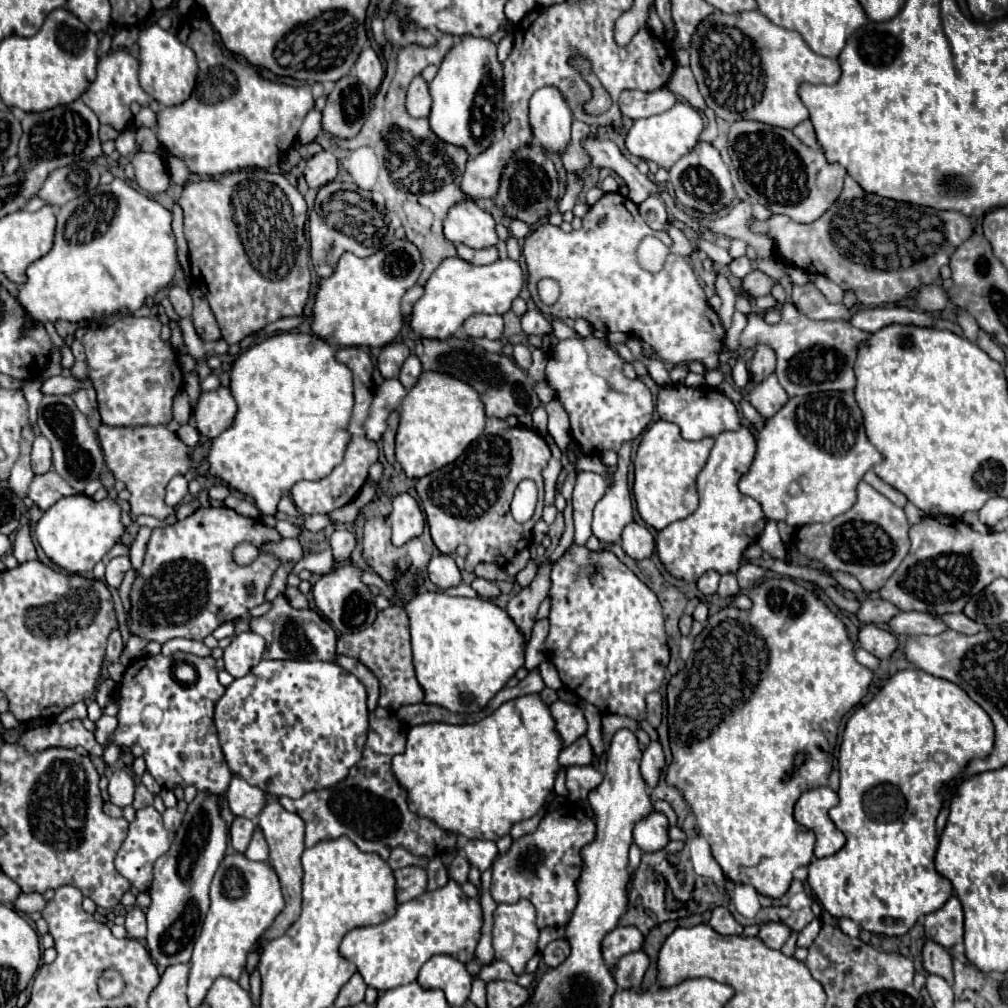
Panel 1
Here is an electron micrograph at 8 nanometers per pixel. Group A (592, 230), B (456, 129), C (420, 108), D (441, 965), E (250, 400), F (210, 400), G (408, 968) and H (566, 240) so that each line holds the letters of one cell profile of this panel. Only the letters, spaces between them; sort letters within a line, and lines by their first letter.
A H
B
C
D
E
F
G

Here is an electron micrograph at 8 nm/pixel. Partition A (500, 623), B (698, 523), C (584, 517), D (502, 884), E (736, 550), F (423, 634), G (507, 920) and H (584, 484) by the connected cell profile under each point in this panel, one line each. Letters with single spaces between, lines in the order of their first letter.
A F
B E
C H
D
G

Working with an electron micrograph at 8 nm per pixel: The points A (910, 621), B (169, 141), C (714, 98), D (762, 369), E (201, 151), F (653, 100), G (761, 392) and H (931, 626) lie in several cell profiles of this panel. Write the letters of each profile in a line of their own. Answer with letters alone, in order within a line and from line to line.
A H
B E
C
D
F
G

